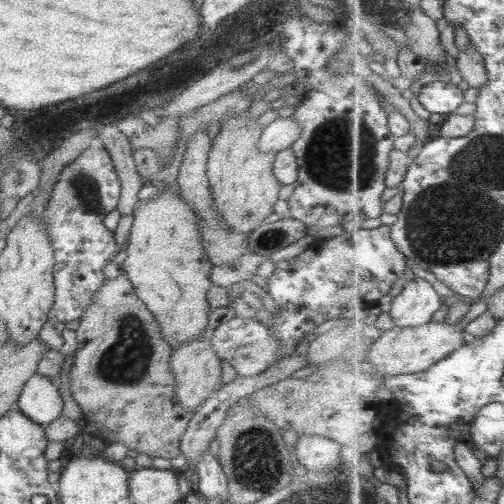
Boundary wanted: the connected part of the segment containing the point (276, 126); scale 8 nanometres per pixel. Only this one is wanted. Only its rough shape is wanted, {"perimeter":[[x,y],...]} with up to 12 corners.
{"perimeter":[[293,117],[273,119],[258,140],[260,151],[289,148],[300,135]]}

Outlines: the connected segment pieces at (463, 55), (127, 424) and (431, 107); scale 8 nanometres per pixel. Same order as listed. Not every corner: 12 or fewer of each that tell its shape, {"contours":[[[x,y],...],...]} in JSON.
{"contours":[[[469,43],[458,51],[457,68],[471,88],[489,81],[483,55]],[[126,275],[79,317],[73,400],[108,444],[175,458],[194,412]],[[433,81],[418,98],[430,113],[449,115],[465,96],[455,84]]]}

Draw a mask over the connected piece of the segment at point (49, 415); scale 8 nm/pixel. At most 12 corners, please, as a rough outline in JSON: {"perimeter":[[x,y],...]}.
{"perimeter":[[32,374],[16,400],[18,411],[49,424],[63,406],[56,382]]}

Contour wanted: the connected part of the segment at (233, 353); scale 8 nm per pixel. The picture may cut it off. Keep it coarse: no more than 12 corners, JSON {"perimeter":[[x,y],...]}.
{"perimeter":[[242,316],[208,332],[240,377],[280,359],[269,327]]}

